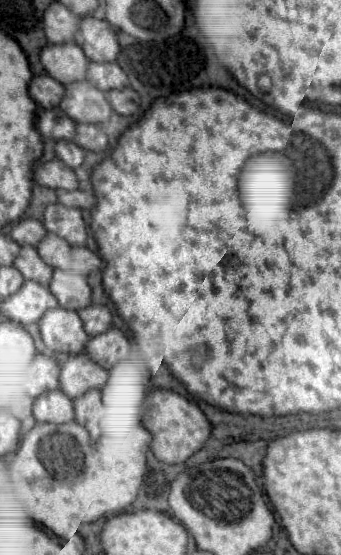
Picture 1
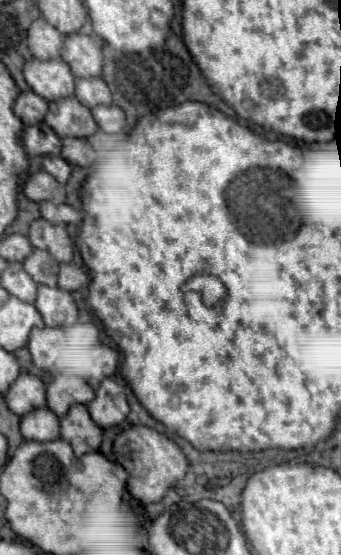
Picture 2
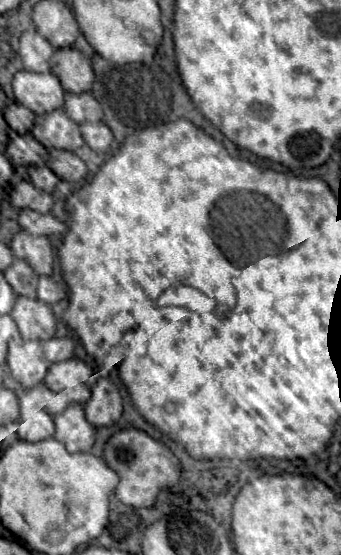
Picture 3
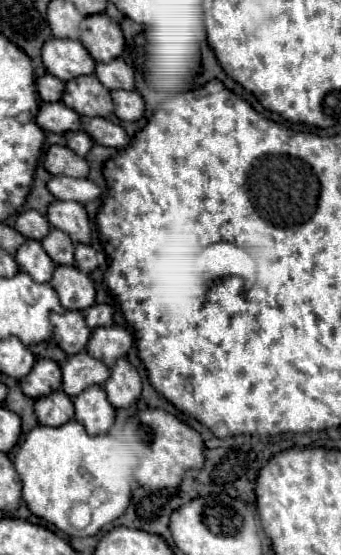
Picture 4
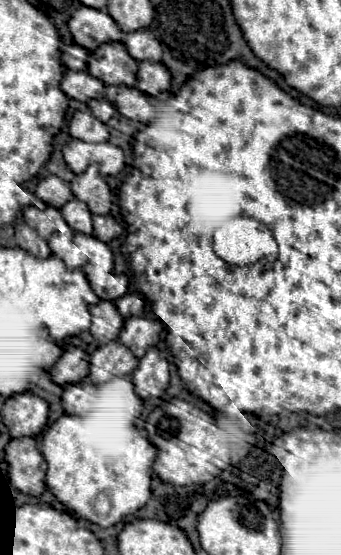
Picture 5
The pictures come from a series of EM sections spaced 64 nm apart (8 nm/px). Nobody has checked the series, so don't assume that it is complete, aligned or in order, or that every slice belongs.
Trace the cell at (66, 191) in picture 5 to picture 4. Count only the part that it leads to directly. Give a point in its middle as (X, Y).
(32, 225)

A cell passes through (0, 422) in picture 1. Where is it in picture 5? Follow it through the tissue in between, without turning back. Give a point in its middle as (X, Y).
(26, 415)

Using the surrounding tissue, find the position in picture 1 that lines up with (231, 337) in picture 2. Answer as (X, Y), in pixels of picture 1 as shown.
(254, 304)

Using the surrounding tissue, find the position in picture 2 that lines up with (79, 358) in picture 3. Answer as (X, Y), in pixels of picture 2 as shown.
(102, 346)

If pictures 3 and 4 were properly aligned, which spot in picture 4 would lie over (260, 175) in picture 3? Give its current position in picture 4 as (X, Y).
(293, 132)

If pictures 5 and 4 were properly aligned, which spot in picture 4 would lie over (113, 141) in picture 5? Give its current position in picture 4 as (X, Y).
(90, 173)

